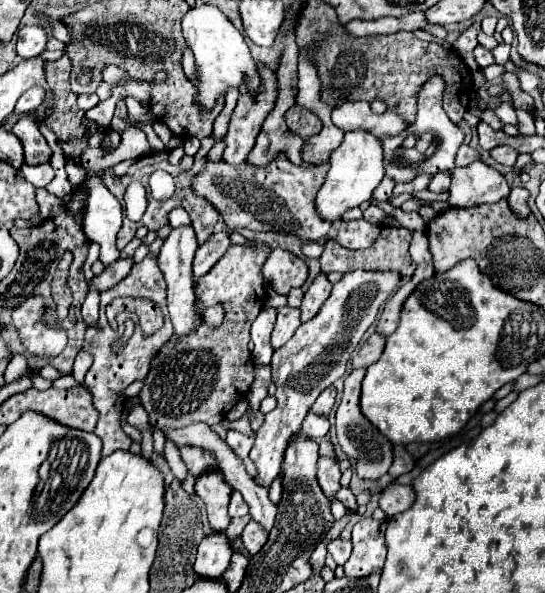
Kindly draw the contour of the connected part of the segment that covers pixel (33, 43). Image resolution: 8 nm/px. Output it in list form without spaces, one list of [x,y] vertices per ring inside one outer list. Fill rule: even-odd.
[[[24,27],[18,31],[18,43],[16,43],[16,53],[22,59],[32,59],[40,55],[46,49],[46,37],[48,31],[42,27]]]

